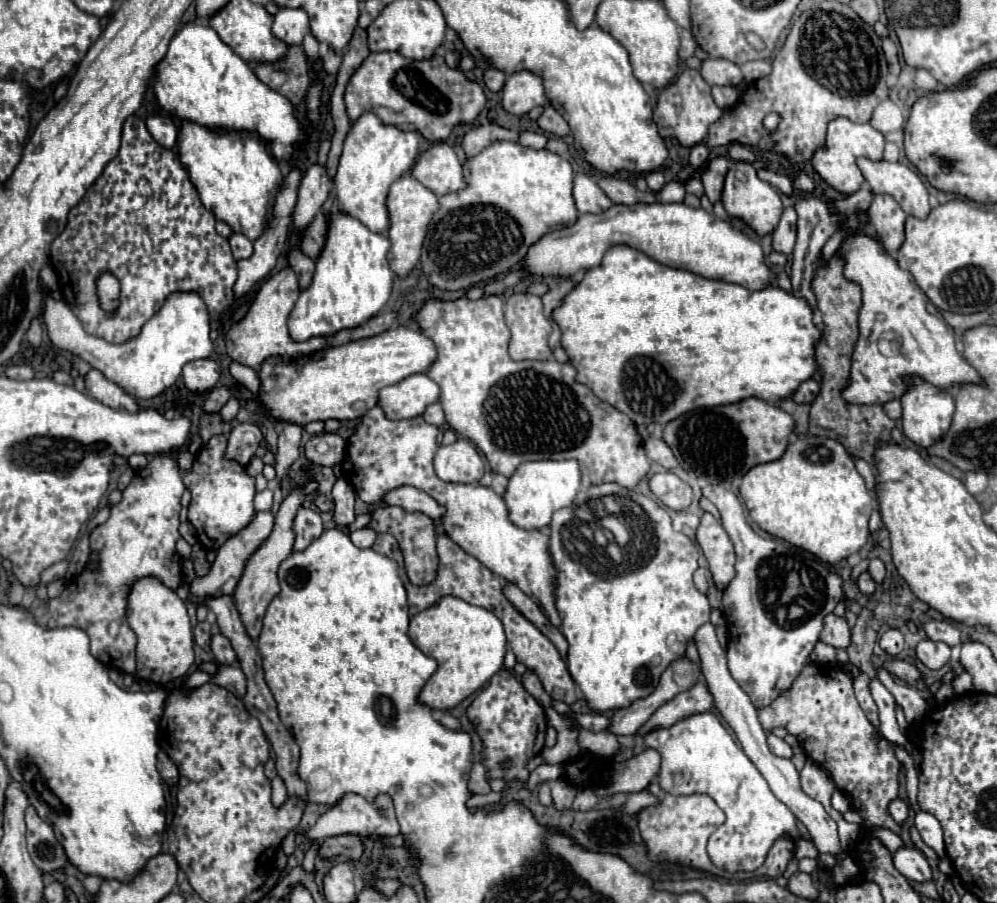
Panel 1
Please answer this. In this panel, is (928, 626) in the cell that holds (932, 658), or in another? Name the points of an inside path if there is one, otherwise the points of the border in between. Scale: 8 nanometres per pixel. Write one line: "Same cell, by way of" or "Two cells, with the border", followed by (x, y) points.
Two cells, with the border (923, 637), (931, 639), (932, 641), (944, 642), (946, 643), (946, 645), (949, 645), (953, 650)

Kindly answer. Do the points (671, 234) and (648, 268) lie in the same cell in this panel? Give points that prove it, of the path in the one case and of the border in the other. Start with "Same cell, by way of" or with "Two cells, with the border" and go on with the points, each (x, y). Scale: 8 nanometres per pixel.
Two cells, with the border (630, 247), (642, 251), (642, 253), (651, 257), (654, 261), (662, 263), (662, 265), (681, 269)

